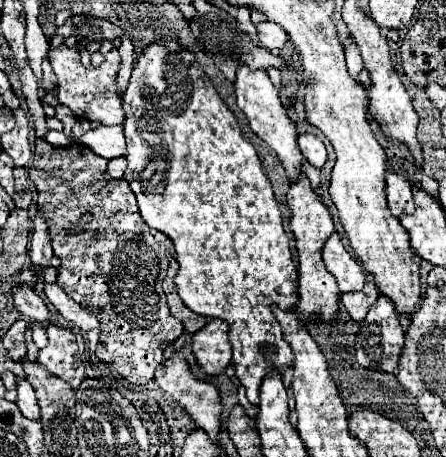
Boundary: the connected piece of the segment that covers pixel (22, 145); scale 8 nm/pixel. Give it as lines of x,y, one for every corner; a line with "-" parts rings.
19,108
13,112
15,114
15,128
7,134
1,136
3,140
3,150
13,158
15,166
27,166
29,158
31,158
31,144
27,138
29,132
29,122
27,122
27,114

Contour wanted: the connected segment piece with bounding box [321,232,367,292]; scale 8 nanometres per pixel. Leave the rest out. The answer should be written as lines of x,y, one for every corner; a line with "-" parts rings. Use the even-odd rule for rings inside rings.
333,232
333,236
325,242
321,254
327,270
335,276
341,292
353,292
363,288
367,278
361,272
361,266
353,260
353,256
341,244
341,238
337,232

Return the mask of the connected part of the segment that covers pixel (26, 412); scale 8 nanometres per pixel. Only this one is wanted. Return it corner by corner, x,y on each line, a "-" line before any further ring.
19,380
17,382
17,392
19,392
17,406
19,406
21,414
29,420
39,420
39,404
37,404
35,390
31,388
31,384
27,380

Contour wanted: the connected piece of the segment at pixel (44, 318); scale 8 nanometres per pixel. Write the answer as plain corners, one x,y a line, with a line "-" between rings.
15,286
13,288
13,300
15,300
15,308
29,320
39,322
43,326
49,324
49,312
45,302
33,292
33,288
29,286

